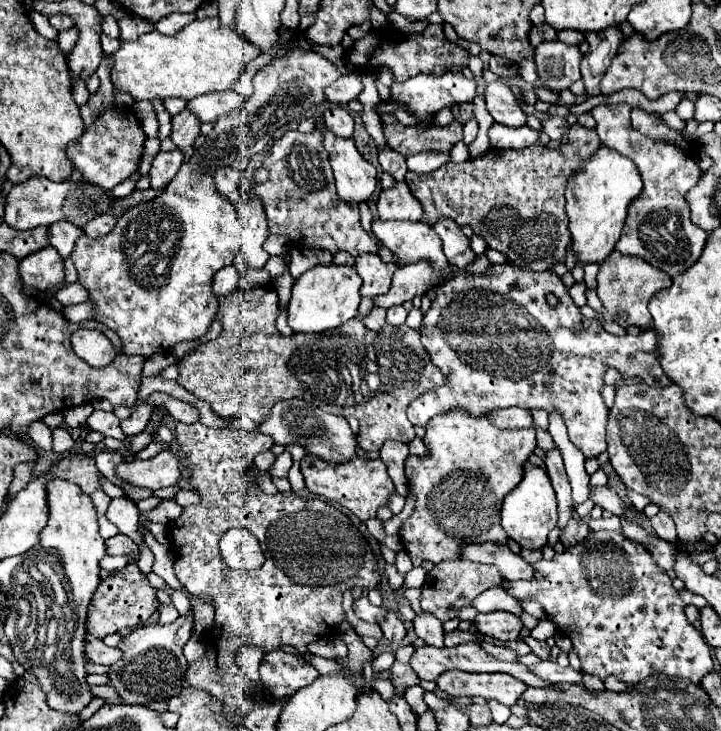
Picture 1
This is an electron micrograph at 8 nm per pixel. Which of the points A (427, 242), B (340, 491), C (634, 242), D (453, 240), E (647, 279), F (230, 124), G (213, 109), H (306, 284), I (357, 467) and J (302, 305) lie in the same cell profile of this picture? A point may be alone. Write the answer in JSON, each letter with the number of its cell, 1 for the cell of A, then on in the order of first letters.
{"A":1,"B":2,"C":3,"D":4,"E":5,"F":6,"G":7,"H":8,"I":2,"J":8}

